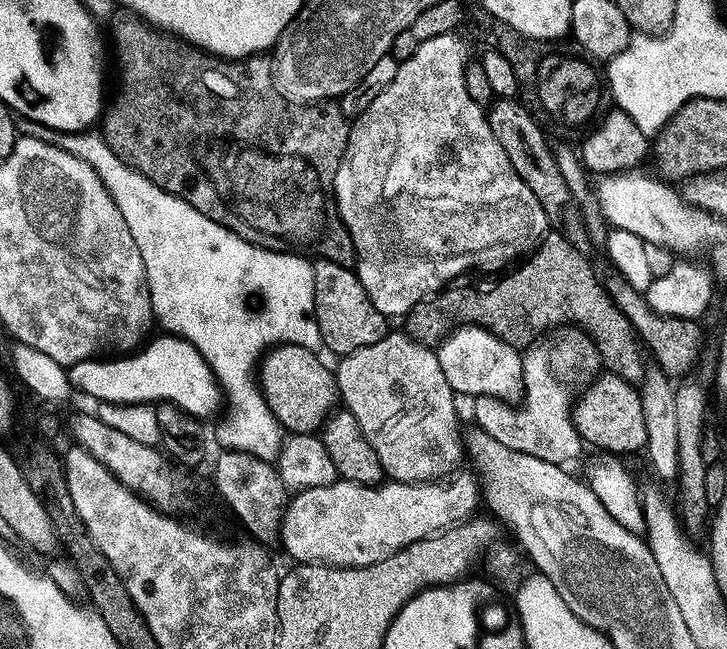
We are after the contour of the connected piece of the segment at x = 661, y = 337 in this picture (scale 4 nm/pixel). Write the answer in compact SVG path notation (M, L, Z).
M615 274L609 276L609 280L606 280L609 296L616 304L616 309L632 323L632 329L636 331L647 353L649 350L656 359L655 367L669 378L687 377L691 373L688 371L695 366L696 359L704 348L704 334L699 328L701 325L695 320L682 320L658 314L644 301L644 293L634 290L621 276Z

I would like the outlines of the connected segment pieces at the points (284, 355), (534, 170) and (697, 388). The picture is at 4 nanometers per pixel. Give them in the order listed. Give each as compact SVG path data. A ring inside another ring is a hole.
M278 344L264 353L258 364L258 387L281 429L292 434L312 434L323 429L324 421L338 404L333 369L320 364L317 353L297 344Z
M516 98L493 100L486 112L490 134L494 134L494 138L498 138L498 146L506 150L506 158L510 158L510 166L514 166L518 178L522 178L522 182L526 182L526 186L530 188L530 194L538 198L542 210L548 216L549 225L559 230L569 244L584 246L584 243L589 243L590 237L585 217L580 217L580 212L572 201L573 189L557 166L553 147L548 146L539 122L518 101Z
M688 378L675 389L675 421L678 425L678 487L680 486L679 521L688 534L695 534L710 520L710 509L706 502L706 474L709 465L702 462L702 434L708 420L708 392L698 381Z

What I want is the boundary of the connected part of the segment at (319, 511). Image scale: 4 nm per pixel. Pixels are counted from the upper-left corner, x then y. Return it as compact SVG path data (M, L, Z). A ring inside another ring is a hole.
M456 470L447 478L439 480L424 481L421 484L406 484L400 481L381 482L377 485L371 484L355 484L349 480L337 479L335 484L330 486L318 486L317 488L308 488L305 492L295 493L287 501L284 509L284 518L280 521L279 539L284 539L284 548L293 556L296 562L311 562L313 564L323 564L327 562L332 566L351 566L353 568L361 568L362 566L370 566L374 562L384 560L390 554L394 554L399 548L405 548L408 544L413 544L419 540L425 540L431 536L437 536L439 532L447 532L450 528L455 528L457 524L462 524L466 520L471 520L477 515L476 507L482 504L482 485L471 471L460 472Z

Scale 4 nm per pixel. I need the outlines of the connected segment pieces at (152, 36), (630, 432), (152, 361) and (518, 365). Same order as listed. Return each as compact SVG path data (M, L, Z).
M117 10L111 20L107 21L106 32L107 28L109 34L112 35L111 51L113 48L117 58L120 59L120 77L116 80L116 93L113 96L111 93L102 112L102 125L104 124L102 135L106 146L110 146L110 150L123 164L130 166L138 174L142 174L154 186L182 198L206 218L218 222L224 228L229 228L238 238L251 244L257 244L259 248L268 248L272 252L291 252L316 260L329 260L343 268L352 268L355 265L354 242L350 238L346 226L340 220L340 211L336 208L336 197L332 190L332 180L336 177L336 171L348 145L350 127L349 117L345 116L339 103L291 104L278 94L274 64L267 55L257 54L247 57L246 63L236 62L233 63L236 65L231 68L228 65L231 63L220 58L209 58L204 49L197 48L195 44L188 43L180 36L174 36L170 32L165 32L149 24L137 12Z
M610 371L596 377L579 393L572 405L572 421L585 445L601 448L601 453L627 458L631 452L643 453L647 446L646 421L637 385Z
M160 334L157 340L147 343L131 354L115 358L83 360L67 369L68 381L77 393L101 400L104 404L146 404L161 402L181 408L188 416L205 418L222 408L222 389L202 354L190 341L171 334Z
M457 328L435 349L442 373L456 394L465 392L468 398L493 396L495 400L516 402L524 392L524 357L514 347L502 342L484 328Z

